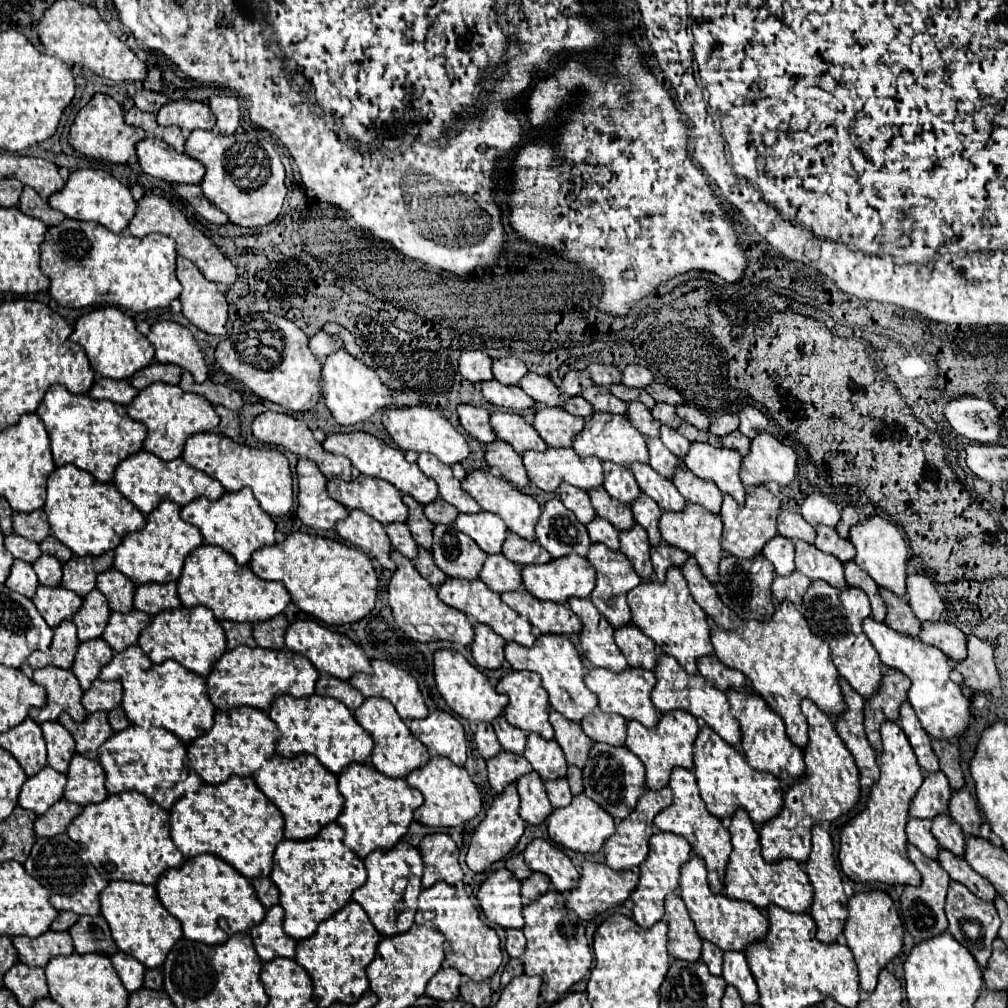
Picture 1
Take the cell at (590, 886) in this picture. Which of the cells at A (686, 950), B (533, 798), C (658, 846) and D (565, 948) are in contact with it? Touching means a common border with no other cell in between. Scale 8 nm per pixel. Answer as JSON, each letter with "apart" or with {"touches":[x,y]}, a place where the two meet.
{"A":"apart","B":"apart","C":{"touches":[636,884]},"D":{"touches":[572,910]}}

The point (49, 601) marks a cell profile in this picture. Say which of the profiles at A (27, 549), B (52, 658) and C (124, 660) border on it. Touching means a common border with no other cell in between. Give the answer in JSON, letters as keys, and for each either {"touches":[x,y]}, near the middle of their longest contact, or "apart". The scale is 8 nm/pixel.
{"A":"apart","B":{"touches":[62,621]},"C":"apart"}

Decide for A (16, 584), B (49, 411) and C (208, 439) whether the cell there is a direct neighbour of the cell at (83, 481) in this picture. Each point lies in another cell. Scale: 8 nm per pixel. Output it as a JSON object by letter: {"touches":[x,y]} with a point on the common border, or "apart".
{"A":"apart","B":{"touches":[84,470]},"C":"apart"}

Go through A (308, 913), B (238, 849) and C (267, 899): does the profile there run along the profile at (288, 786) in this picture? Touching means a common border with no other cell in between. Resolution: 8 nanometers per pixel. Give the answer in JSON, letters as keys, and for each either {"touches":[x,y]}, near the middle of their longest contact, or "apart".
{"A":{"touches":[309,838]},"B":{"touches":[271,802]},"C":"apart"}

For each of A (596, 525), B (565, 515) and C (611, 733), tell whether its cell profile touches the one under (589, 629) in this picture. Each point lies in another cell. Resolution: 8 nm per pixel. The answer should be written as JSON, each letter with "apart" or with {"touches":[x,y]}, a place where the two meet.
{"A":"apart","B":"apart","C":"apart"}

